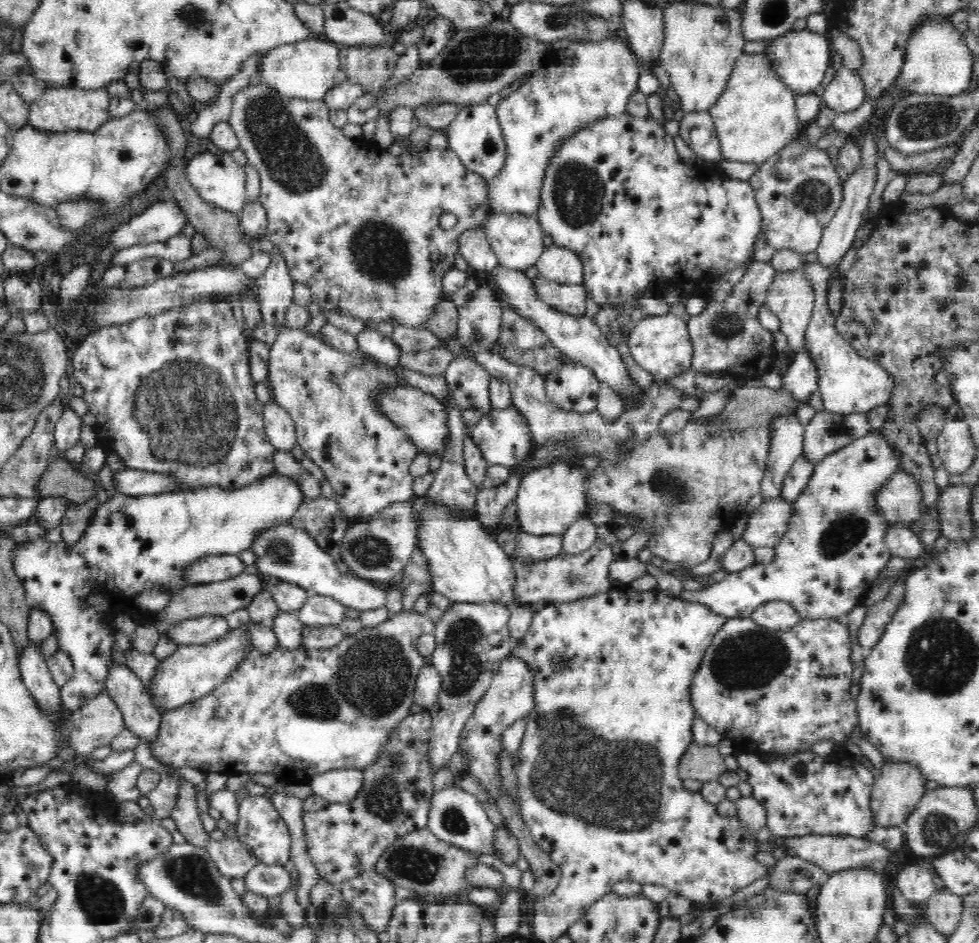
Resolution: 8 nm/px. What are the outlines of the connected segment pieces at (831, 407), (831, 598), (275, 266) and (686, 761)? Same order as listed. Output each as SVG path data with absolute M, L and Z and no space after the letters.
M818 294L816 297L814 312L810 315L805 330L805 339L804 347L806 351L810 351L810 359L814 359L814 366L818 369L817 387L824 411L849 415L867 413L875 406L888 404L888 400L893 396L893 388L897 387L897 381L873 360L860 356L840 335L828 307L826 294Z
M871 431L867 433L867 436L855 439L846 447L838 449L832 454L827 454L820 462L815 464L814 472L812 476L810 476L806 488L793 502L790 526L788 526L788 530L786 530L786 534L780 539L780 542L774 546L774 560L772 560L770 564L758 564L755 562L753 565L742 569L740 572L726 573L720 577L716 577L716 582L706 588L701 589L690 585L682 591L680 597L691 603L702 603L702 605L706 605L706 607L710 608L710 611L714 611L716 614L725 617L750 617L754 610L764 603L780 599L782 602L790 603L790 606L798 611L798 615L800 615L802 619L843 620L852 610L853 606L858 604L858 598L860 598L864 592L867 592L866 589L870 588L871 584L874 584L874 580L878 580L878 576L882 576L882 572L886 572L886 564L890 564L890 560L894 560L894 555L891 554L890 549L883 541L885 532L890 524L889 521L886 521L885 517L881 515L881 512L877 511L877 492L880 491L898 471L902 471L901 460L904 459L904 456L901 456L901 452L897 450L896 444L890 444L886 441L886 438L882 437L881 433L878 431Z
M278 247L272 250L271 257L269 267L255 278L257 304L264 322L284 325L287 309L293 304L293 291L298 287L292 281L287 262Z
M698 743L689 744L677 768L682 781L690 779L701 783L718 781L727 772L724 757L718 748Z

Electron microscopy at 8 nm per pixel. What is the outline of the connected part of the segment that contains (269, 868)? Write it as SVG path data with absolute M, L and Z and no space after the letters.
M259 861L243 879L246 891L265 897L282 894L290 887L288 867L277 864L268 865L262 861Z

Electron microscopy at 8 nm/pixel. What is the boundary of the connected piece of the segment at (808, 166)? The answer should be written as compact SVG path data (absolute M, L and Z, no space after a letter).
M798 134L788 140L785 148L776 156L760 164L749 184L753 187L755 200L762 215L762 233L766 235L768 245L772 245L776 250L792 249L804 256L816 252L823 231L843 200L843 182L826 149L810 144L807 135Z

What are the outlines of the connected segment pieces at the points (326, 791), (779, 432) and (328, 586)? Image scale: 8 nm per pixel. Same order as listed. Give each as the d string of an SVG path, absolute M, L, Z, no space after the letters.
M353 768L328 771L314 776L309 785L314 795L324 797L331 803L349 803L365 787L362 774L362 771Z
M794 413L776 416L768 425L771 444L760 489L764 500L780 499L784 478L794 461L803 454L805 440L805 426Z
M291 523L267 528L253 540L249 548L255 554L255 566L261 576L276 576L280 581L296 584L310 594L329 596L345 607L369 611L386 606L386 591L374 586L371 581L338 570L335 560L303 528Z

